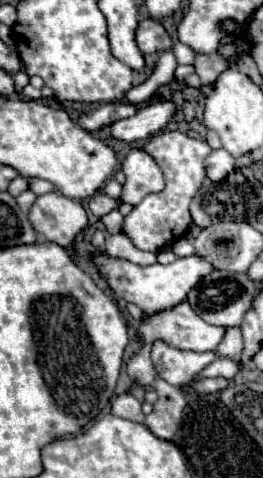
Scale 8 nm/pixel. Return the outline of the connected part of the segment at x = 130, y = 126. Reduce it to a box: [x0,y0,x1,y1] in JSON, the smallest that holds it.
[110,102,176,142]

